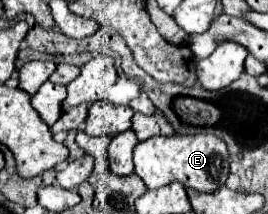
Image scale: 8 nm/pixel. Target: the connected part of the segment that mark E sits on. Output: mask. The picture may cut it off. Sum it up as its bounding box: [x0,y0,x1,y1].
[135,133,229,193]

